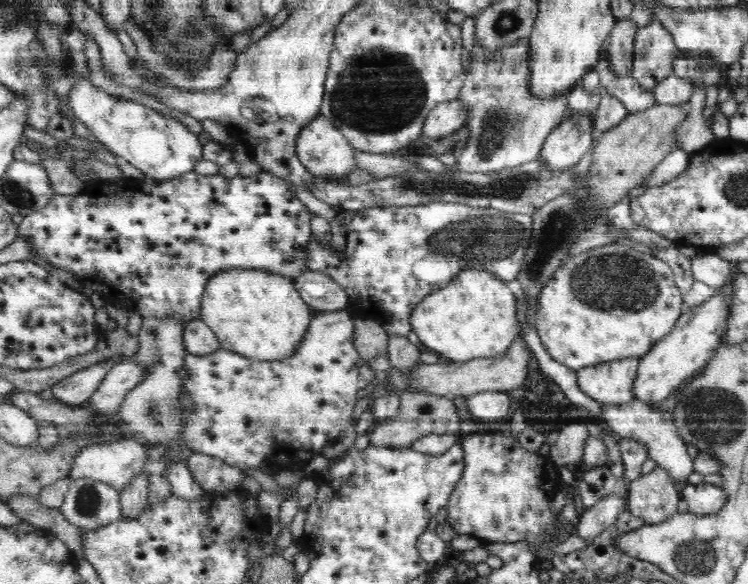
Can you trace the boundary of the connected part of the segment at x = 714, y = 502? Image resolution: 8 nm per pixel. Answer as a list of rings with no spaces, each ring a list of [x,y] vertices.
[[[688,482],[680,495],[686,500],[689,516],[717,515],[727,502],[726,491],[722,487],[704,482],[699,485]]]

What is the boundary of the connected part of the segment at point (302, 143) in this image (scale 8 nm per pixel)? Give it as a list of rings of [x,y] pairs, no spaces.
[[[319,115],[310,120],[298,134],[296,140],[296,152],[298,160],[310,174],[317,176],[320,180],[339,182],[347,174],[355,169],[354,147],[346,142],[346,137],[326,117]]]

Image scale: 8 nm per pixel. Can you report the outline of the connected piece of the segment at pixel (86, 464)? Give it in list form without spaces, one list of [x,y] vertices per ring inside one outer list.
[[[134,437],[121,438],[118,441],[100,445],[88,445],[76,454],[72,462],[70,475],[73,479],[88,477],[112,485],[121,491],[130,480],[140,476],[148,464],[148,447]]]

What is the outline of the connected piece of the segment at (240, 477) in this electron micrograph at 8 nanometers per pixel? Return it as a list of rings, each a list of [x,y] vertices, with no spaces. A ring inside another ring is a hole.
[[[193,452],[190,458],[187,458],[187,463],[194,481],[204,491],[228,492],[241,489],[244,482],[244,473],[216,456]]]

